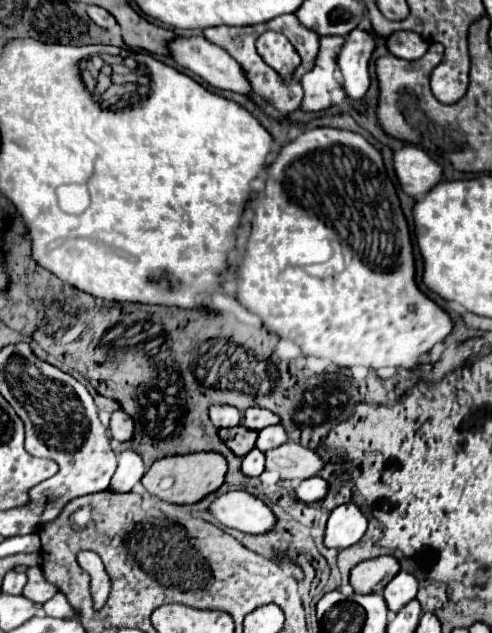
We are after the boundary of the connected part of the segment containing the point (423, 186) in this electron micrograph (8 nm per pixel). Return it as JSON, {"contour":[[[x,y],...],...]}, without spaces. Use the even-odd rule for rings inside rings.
{"contour":[[[405,146],[395,152],[395,172],[405,192],[415,200],[421,200],[443,178],[443,166],[417,146]]]}

